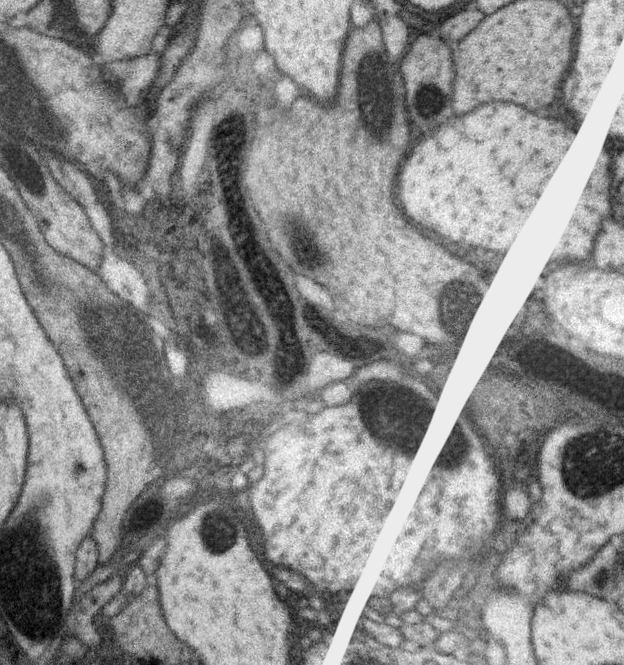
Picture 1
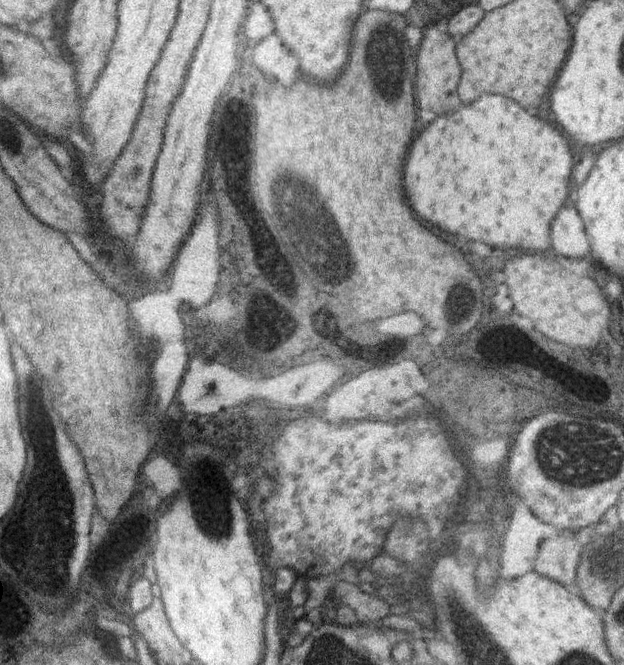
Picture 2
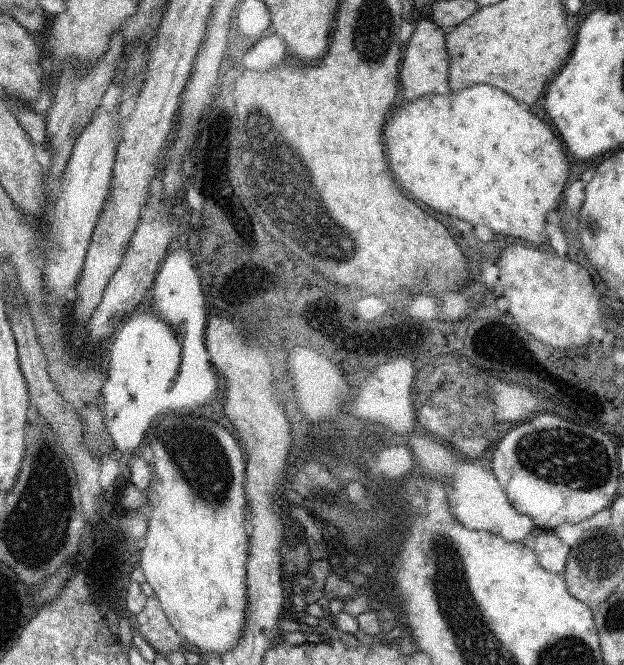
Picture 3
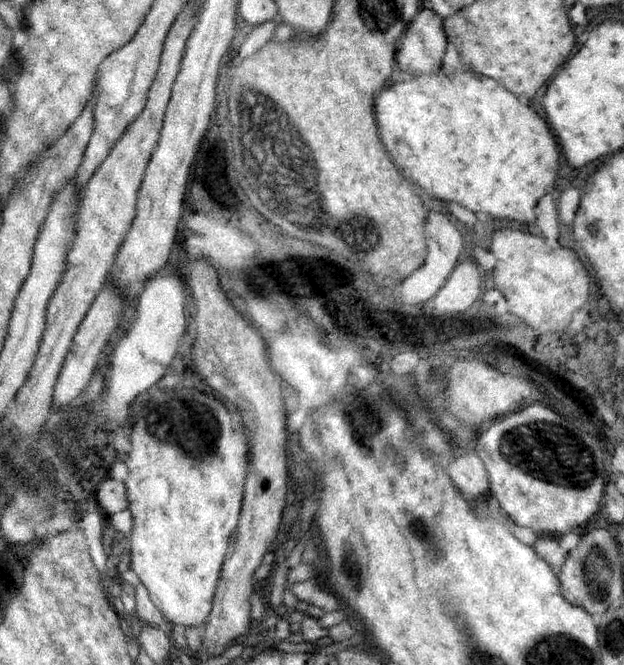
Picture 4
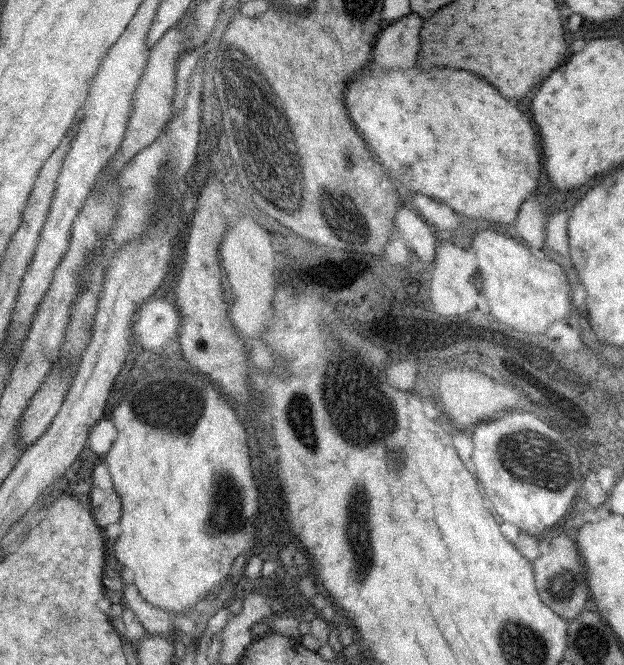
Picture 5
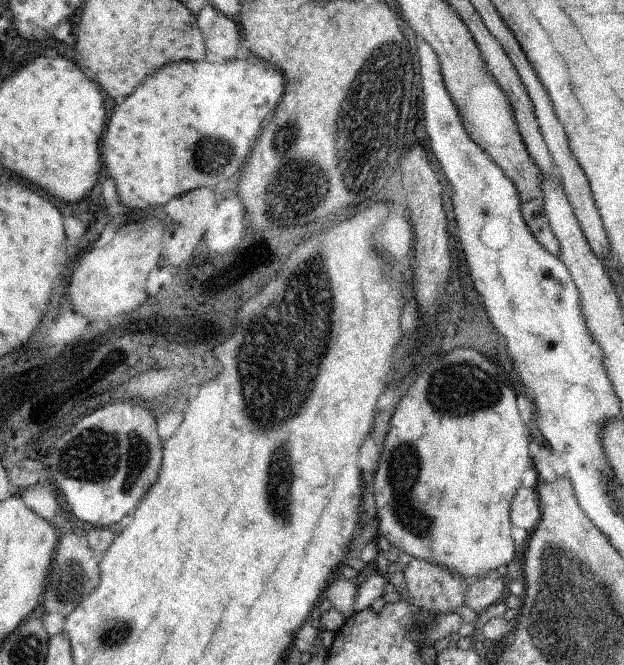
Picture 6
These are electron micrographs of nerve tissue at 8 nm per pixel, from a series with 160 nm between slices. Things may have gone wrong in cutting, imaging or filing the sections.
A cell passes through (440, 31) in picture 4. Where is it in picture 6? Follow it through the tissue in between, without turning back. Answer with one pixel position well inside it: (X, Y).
(222, 38)

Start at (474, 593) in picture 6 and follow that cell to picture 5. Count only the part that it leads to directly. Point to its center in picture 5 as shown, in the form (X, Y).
(156, 620)

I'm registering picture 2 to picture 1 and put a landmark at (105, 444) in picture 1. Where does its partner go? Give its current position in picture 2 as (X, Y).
(103, 453)

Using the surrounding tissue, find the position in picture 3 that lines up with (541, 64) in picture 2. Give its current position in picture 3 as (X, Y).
(545, 63)

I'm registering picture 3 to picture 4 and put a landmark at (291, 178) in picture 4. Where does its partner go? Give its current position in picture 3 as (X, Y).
(286, 177)

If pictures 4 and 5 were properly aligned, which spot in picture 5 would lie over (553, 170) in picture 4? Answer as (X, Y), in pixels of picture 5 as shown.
(552, 180)

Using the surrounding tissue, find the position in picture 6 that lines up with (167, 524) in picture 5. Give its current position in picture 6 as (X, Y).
(457, 518)

